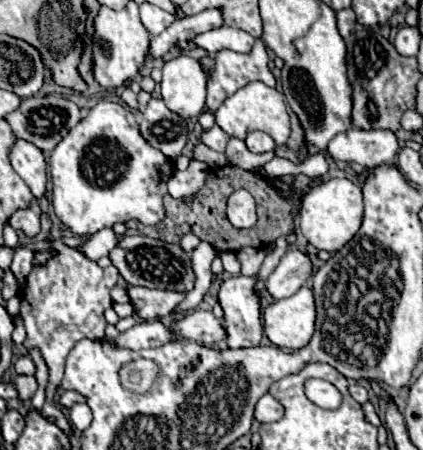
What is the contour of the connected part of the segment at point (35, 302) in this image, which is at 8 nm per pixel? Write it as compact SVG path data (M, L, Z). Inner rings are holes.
M50 242L50 248L58 250L60 254L54 256L46 266L42 268L32 268L26 288L22 288L22 306L20 314L24 318L24 326L28 332L28 338L24 342L26 348L40 348L42 358L46 360L50 368L50 380L46 388L46 404L42 408L44 416L54 416L58 426L66 432L72 434L68 420L64 414L54 406L52 396L56 388L62 382L64 376L64 364L70 348L74 348L76 342L82 338L94 338L102 340L104 338L104 310L112 304L110 300L110 290L116 286L118 280L118 270L114 266L100 268L96 262L88 260L84 254L78 250L62 244L62 242Z

